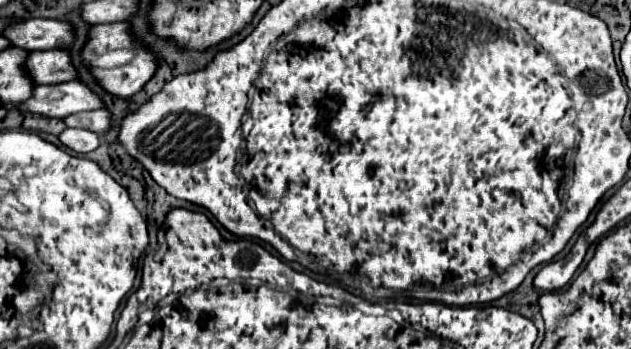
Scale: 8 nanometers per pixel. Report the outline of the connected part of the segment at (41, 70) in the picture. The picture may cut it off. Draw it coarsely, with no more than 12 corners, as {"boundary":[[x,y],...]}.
{"boundary":[[64,49],[32,51],[22,67],[34,85],[76,79]]}

